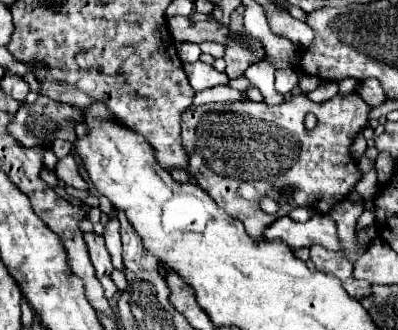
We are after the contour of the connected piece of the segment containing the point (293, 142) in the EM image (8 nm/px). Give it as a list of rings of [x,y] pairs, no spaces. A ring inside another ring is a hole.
[[[304,94],[292,96],[290,100],[284,100],[276,106],[266,106],[264,102],[252,102],[252,100],[240,100],[240,102],[220,102],[220,104],[202,104],[202,106],[190,106],[182,112],[182,144],[188,152],[188,168],[196,184],[200,184],[220,208],[224,208],[234,218],[242,220],[246,226],[246,232],[262,240],[264,228],[272,224],[276,218],[287,215],[296,206],[308,206],[314,212],[328,214],[336,202],[346,198],[356,182],[360,180],[358,168],[354,158],[350,156],[350,144],[354,136],[368,126],[368,112],[370,106],[356,94],[348,96],[334,96],[328,102],[314,104]],[[312,112],[318,118],[316,130],[310,134],[304,130],[304,116]],[[282,186],[292,186],[294,194],[288,202],[282,202],[288,206],[288,210],[280,205],[280,211],[276,214],[268,214],[260,208],[260,200],[264,196],[278,200],[278,190]]]

